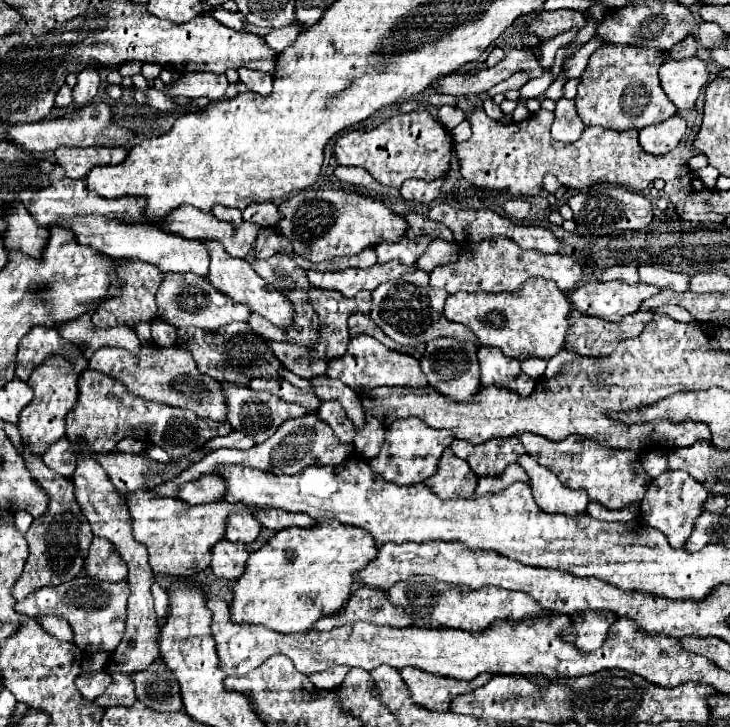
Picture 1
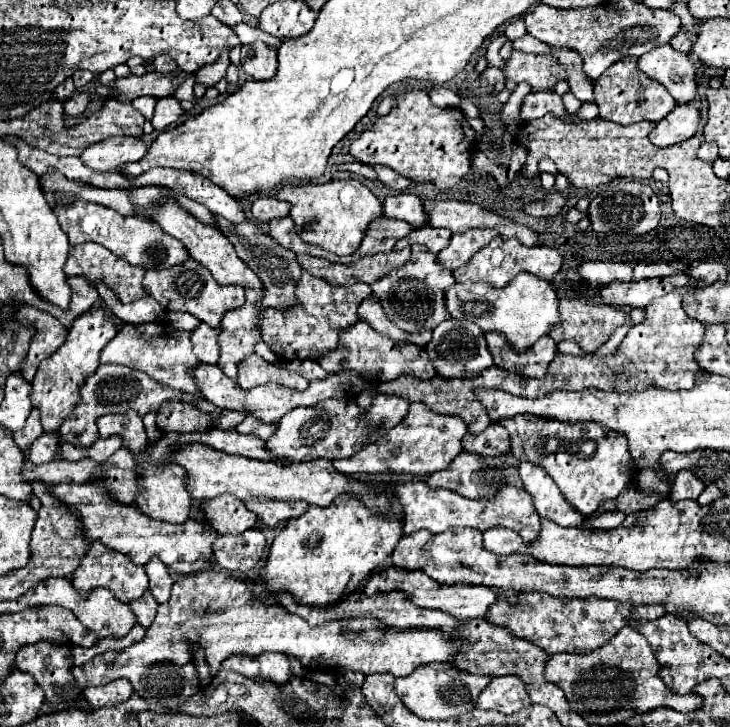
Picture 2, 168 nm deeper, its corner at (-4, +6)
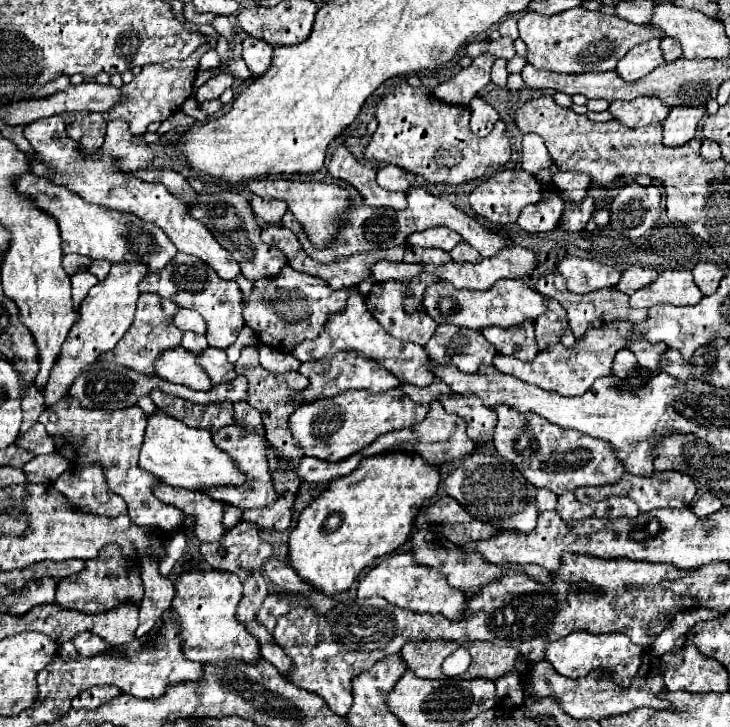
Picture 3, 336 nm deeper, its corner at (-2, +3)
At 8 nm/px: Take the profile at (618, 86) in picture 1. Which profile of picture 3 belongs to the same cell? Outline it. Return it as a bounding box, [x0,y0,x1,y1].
[610,98,670,128]

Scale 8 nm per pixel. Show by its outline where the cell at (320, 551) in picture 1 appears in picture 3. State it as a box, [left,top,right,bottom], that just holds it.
[288,450,440,596]

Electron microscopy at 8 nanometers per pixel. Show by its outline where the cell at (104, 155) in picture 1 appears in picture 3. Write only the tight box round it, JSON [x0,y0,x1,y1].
[98,118,154,172]

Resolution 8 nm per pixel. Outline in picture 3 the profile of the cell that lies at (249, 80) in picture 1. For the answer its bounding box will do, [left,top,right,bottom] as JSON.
[242,36,272,76]

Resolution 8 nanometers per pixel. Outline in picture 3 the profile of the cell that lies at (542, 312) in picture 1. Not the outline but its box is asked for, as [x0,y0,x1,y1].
[424,280,544,330]

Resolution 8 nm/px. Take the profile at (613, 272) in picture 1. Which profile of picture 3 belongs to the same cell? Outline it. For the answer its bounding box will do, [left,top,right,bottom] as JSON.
[558,256,620,294]

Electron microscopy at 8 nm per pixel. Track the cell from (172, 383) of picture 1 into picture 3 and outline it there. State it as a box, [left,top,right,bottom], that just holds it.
[101,292,182,374]

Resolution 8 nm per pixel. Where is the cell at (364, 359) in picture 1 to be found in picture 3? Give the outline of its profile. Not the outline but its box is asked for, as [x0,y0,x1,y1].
[294,292,432,386]

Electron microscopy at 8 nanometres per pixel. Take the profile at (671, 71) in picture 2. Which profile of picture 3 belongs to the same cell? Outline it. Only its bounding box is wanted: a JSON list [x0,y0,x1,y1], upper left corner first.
[616,38,662,82]

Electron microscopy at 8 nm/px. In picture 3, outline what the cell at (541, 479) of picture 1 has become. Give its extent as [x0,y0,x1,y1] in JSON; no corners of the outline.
[536,488,556,512]

